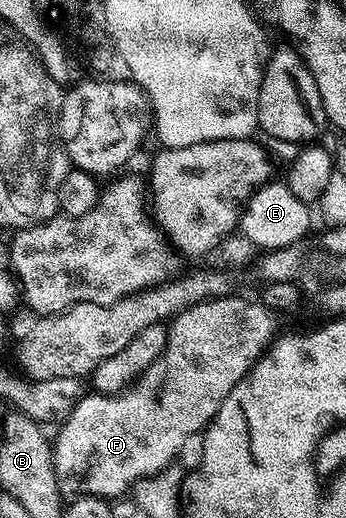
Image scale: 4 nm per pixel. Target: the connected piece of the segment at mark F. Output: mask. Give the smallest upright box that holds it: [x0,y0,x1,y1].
[52,294,275,498]

